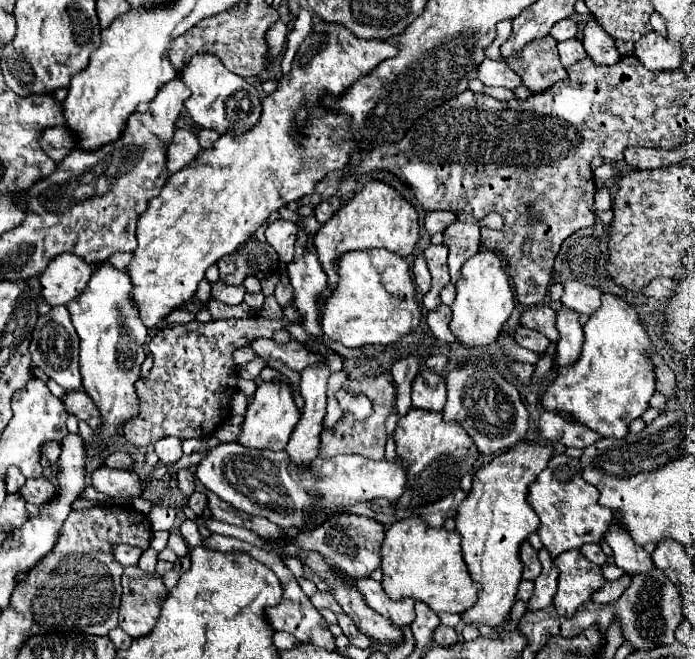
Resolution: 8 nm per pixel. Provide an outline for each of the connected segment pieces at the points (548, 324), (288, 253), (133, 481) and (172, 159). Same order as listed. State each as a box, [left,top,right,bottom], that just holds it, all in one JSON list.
[[520,304,558,340],[266,220,298,262],[90,466,142,498],[166,128,202,174]]

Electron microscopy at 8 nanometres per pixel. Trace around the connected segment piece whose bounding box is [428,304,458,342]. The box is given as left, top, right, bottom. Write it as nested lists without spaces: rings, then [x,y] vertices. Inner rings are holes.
[[[440,304],[438,310],[428,312],[428,326],[436,334],[436,338],[448,340],[448,342],[458,342],[454,338],[454,334],[450,334],[450,306]]]

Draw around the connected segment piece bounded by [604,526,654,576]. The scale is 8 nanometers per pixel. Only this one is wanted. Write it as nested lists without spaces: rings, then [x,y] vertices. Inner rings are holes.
[[[610,526],[604,538],[614,550],[616,566],[620,566],[624,572],[630,572],[634,576],[638,572],[642,574],[654,568],[652,556],[642,546],[634,546],[634,540],[626,534],[626,530],[622,530],[622,526]]]

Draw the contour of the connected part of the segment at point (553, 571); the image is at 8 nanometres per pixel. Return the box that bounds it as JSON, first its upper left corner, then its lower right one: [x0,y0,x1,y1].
[528,548,558,610]

